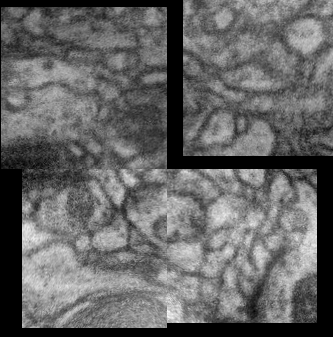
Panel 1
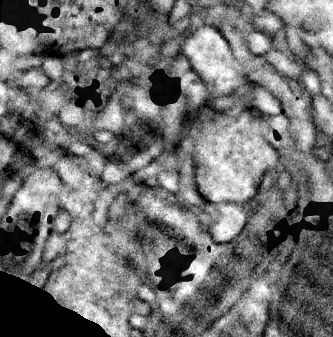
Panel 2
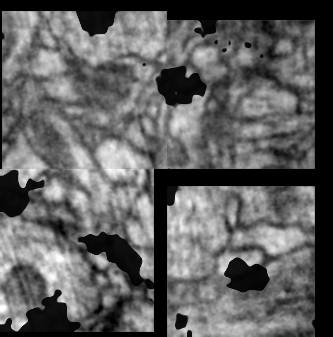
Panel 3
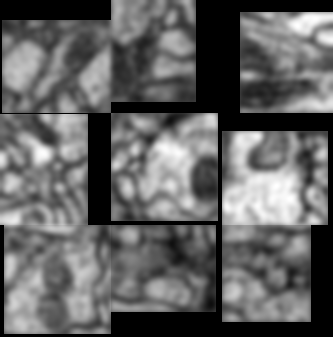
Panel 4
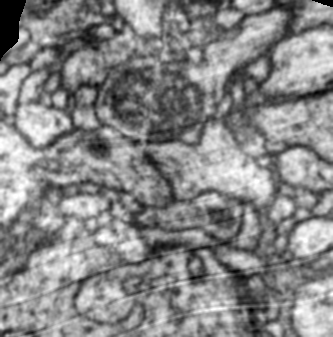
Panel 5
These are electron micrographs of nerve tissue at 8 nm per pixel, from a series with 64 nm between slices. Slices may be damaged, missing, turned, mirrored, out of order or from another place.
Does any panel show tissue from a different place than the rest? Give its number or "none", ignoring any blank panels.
5

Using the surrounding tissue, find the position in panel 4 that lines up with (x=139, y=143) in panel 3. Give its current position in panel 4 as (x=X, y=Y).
(x=320, y=156)

